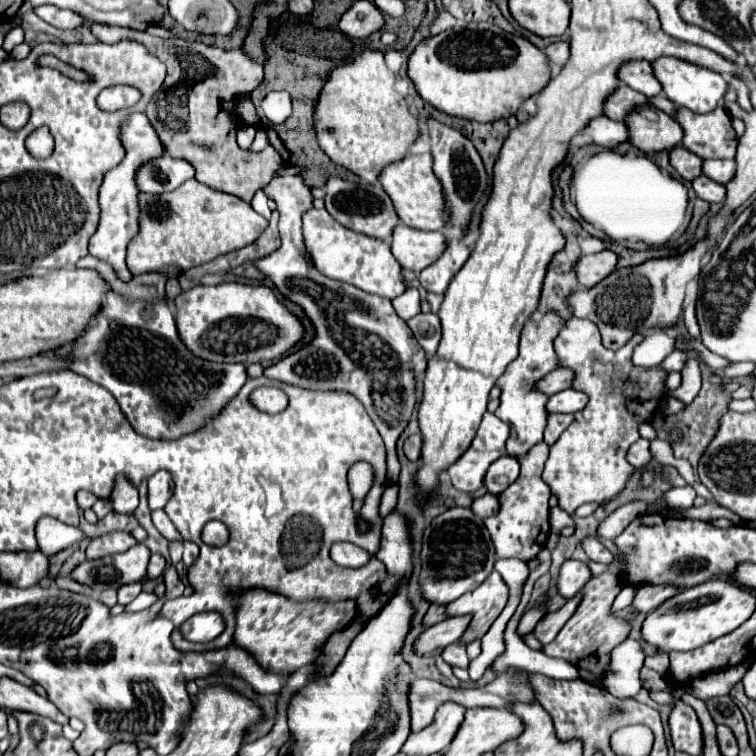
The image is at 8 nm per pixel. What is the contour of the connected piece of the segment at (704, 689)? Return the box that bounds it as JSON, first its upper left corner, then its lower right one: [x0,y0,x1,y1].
[687,665,748,699]

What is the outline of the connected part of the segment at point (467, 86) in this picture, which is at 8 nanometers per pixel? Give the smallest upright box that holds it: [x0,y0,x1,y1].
[408,23,552,123]

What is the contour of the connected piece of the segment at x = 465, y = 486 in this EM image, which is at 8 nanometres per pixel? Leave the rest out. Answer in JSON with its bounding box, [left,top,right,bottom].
[448,413,510,493]

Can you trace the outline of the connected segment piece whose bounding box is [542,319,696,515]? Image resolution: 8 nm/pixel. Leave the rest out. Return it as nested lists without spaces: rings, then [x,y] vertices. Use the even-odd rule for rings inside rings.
[[[568,319],[566,327],[554,341],[560,365],[566,365],[578,373],[574,389],[588,393],[588,405],[574,413],[574,423],[560,435],[550,447],[550,457],[544,469],[544,483],[558,499],[558,507],[566,513],[574,513],[582,503],[602,503],[604,499],[616,497],[630,477],[634,467],[626,461],[628,447],[640,439],[638,425],[646,423],[660,411],[664,399],[678,399],[690,403],[696,393],[688,393],[684,387],[674,391],[666,389],[668,373],[662,367],[636,367],[632,363],[632,349],[642,341],[644,335],[636,333],[622,349],[610,351],[600,345],[600,331],[588,319]]]

